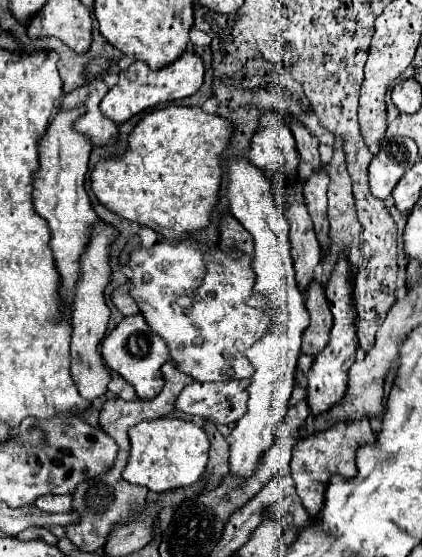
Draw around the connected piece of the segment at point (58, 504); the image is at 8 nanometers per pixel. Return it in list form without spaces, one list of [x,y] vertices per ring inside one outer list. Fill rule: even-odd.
[[[55,494],[39,496],[35,500],[35,506],[43,512],[69,512],[71,510],[71,496],[67,496],[67,494],[63,494],[63,496],[55,496]]]

